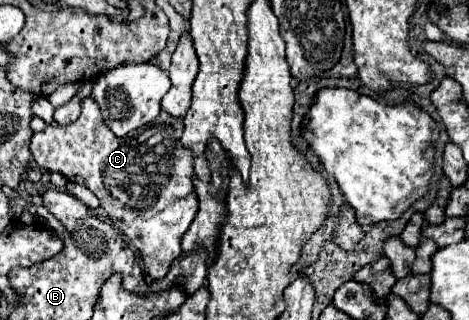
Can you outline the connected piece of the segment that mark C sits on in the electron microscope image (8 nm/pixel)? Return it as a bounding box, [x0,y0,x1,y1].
[30,97,198,279]

